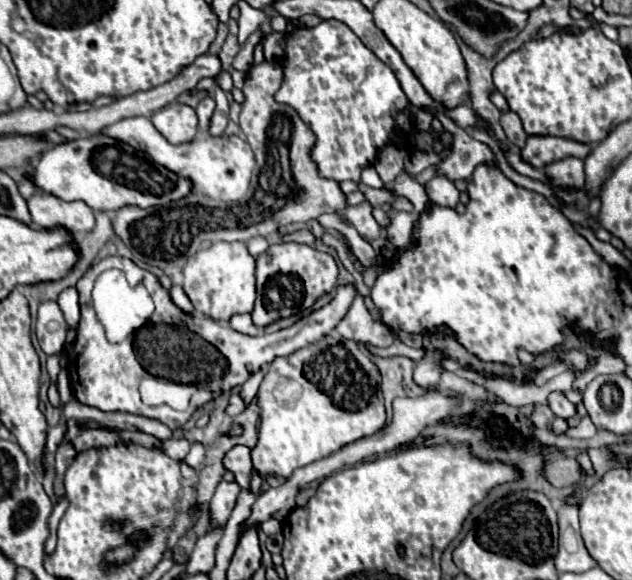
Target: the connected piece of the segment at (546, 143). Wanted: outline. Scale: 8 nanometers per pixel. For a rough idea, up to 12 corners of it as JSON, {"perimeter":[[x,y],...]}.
{"perimeter":[[530,135],[522,159],[544,169],[564,157],[586,159],[590,145]]}

